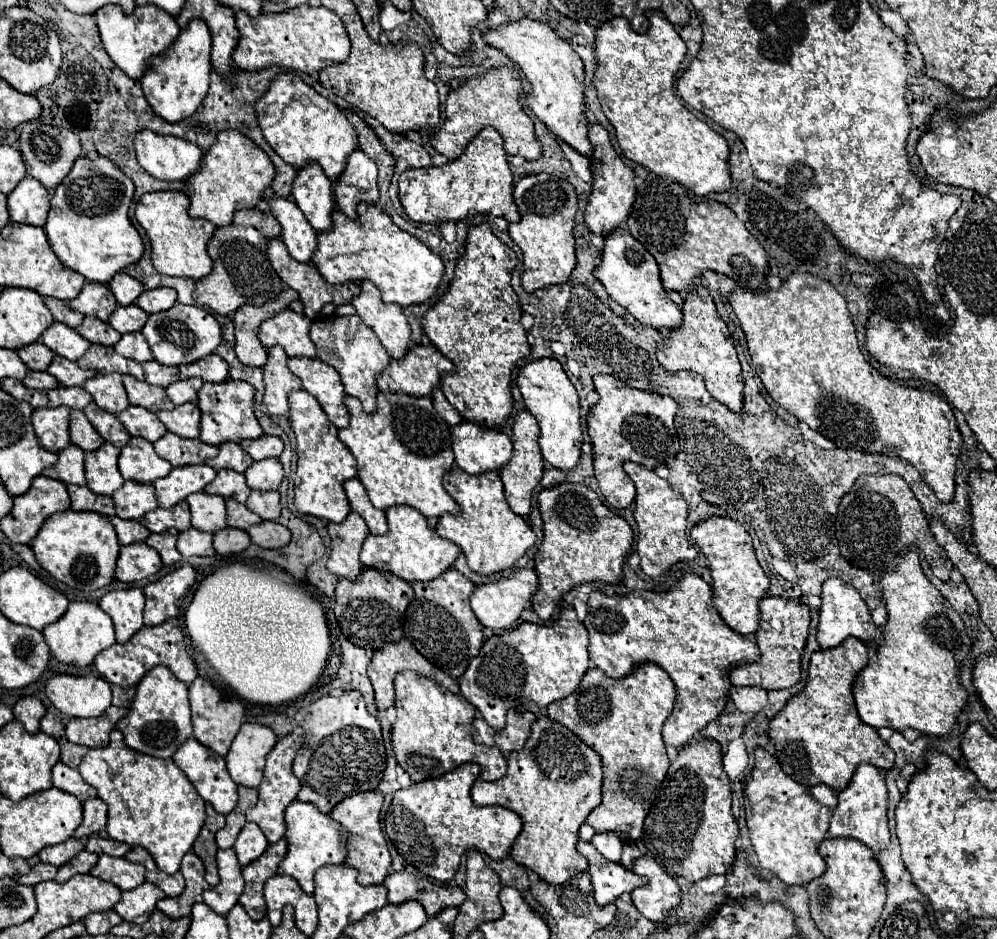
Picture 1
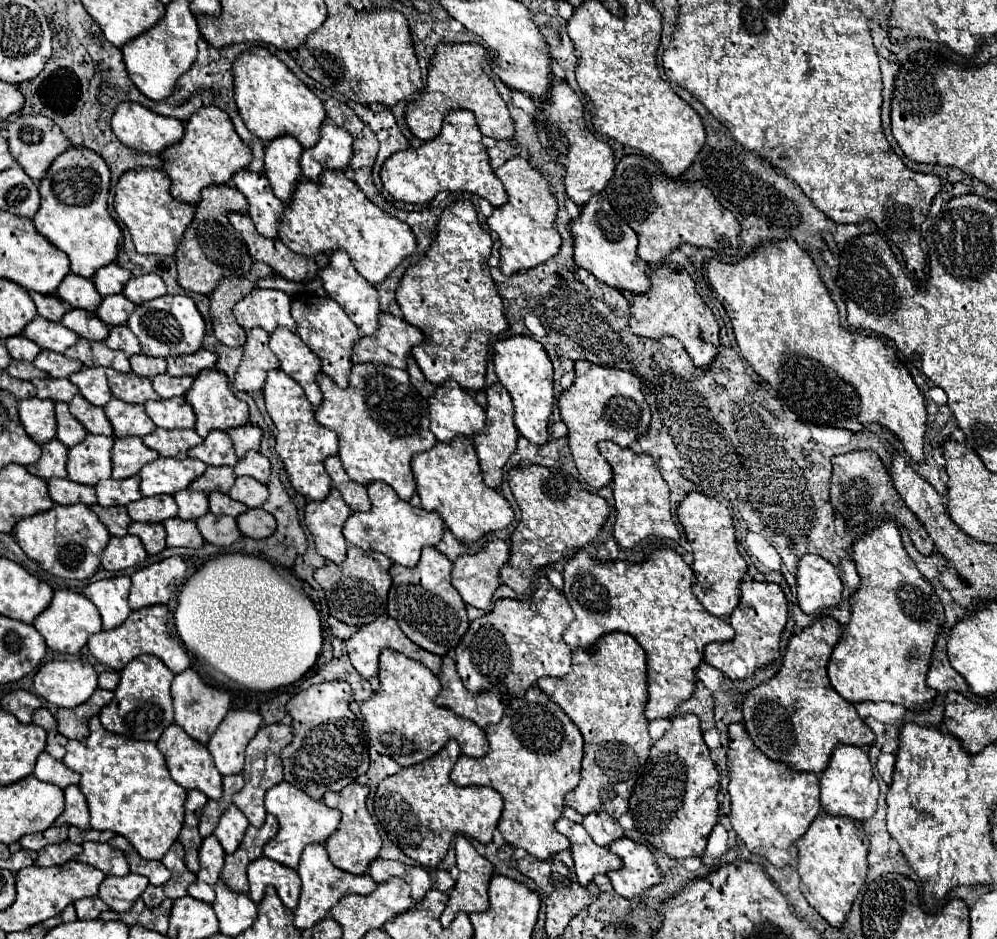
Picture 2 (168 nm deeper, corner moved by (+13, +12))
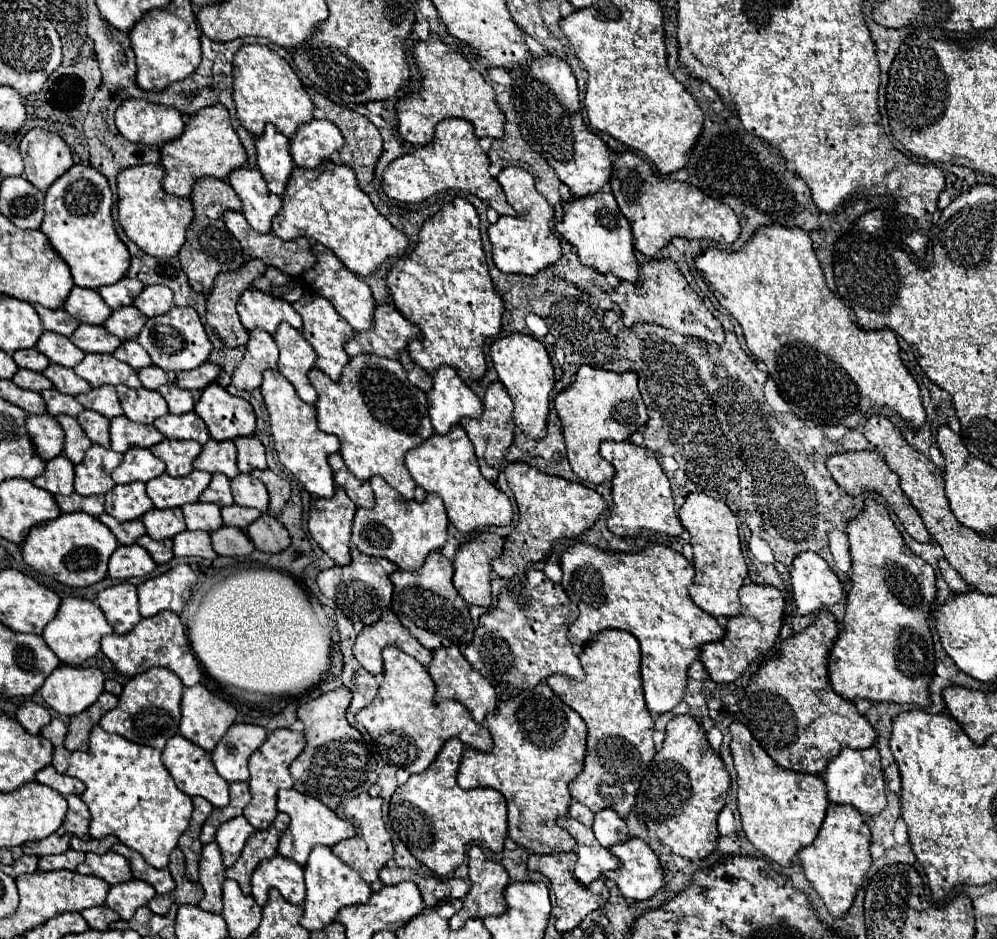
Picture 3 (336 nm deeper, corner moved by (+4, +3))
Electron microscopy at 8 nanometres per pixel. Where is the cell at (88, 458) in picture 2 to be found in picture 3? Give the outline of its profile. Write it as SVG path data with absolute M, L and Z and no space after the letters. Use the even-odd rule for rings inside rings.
M92 445L80 465L76 465L74 489L76 493L88 497L96 493L106 493L116 483L112 481L112 471L124 461L124 457L112 449Z

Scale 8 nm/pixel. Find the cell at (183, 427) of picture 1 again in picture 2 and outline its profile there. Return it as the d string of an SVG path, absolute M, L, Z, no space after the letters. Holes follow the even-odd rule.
M183 396L157 400L157 402L149 400L145 404L145 412L159 428L193 428L195 426L195 412Z

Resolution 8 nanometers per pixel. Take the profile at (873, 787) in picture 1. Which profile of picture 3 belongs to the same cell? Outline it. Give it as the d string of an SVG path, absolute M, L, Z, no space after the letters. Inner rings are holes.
M870 747L866 751L842 749L840 755L828 763L824 771L824 781L828 789L828 799L834 805L852 805L864 817L874 817L876 813L882 813L886 807L886 785L876 747Z

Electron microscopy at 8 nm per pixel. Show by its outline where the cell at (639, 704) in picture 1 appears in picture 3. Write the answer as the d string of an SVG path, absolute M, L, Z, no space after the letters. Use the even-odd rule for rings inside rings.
M610 629L596 635L580 653L584 669L582 681L572 681L564 675L552 675L546 679L550 689L574 709L588 727L586 765L582 775L572 781L570 795L574 801L584 803L592 813L612 807L622 819L626 819L636 803L640 781L656 755L652 741L654 721L644 703L640 657L640 643L634 635Z

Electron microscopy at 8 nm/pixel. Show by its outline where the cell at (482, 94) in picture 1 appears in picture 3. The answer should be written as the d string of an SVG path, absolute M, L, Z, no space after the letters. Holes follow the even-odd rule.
M432 35L428 41L414 45L414 57L422 73L422 87L408 99L402 99L398 107L398 133L402 139L416 147L424 147L434 139L436 125L448 117L468 119L480 139L504 137L504 113L496 103L492 85L468 63L468 55L460 49L452 49L440 37Z

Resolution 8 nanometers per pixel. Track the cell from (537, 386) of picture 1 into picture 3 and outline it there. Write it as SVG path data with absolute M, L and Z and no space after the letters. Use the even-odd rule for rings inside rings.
M512 333L496 339L490 347L490 357L494 361L500 383L508 389L514 403L514 423L530 439L546 437L548 413L550 413L550 391L554 389L554 369L546 347L524 333Z

